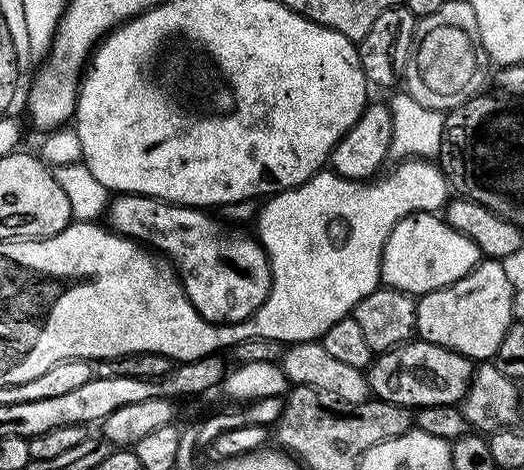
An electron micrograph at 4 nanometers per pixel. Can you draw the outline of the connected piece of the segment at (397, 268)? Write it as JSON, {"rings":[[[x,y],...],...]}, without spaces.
{"rings":[[[439,214],[405,215],[394,224],[384,242],[380,281],[383,286],[419,297],[458,282],[469,275],[481,259],[478,245],[474,245],[474,241],[470,241],[470,237],[461,231],[454,230]]]}

